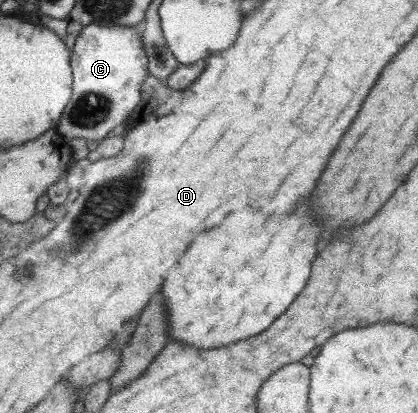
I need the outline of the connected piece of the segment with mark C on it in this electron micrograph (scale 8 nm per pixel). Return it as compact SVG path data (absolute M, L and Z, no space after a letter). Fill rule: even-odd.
M99 23L86 25L81 29L75 44L71 47L70 65L73 75L72 94L56 125L57 131L67 142L72 139L86 141L104 139L111 135L115 127L128 119L130 112L141 102L140 87L148 74L148 59L146 59L146 51L142 43L141 28L128 27L128 25L100 25Z

